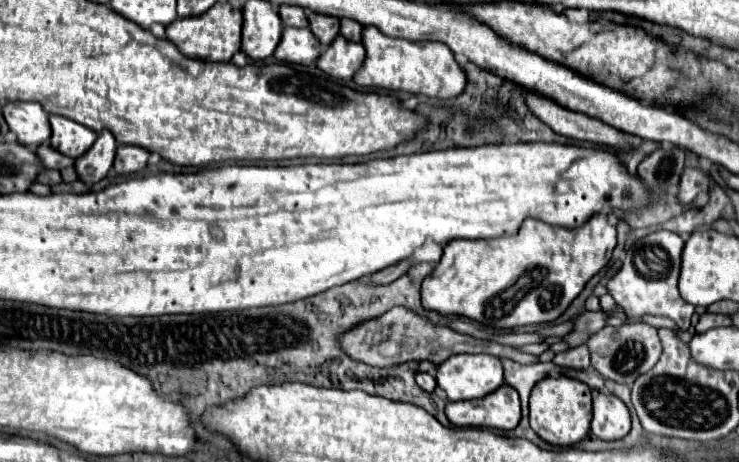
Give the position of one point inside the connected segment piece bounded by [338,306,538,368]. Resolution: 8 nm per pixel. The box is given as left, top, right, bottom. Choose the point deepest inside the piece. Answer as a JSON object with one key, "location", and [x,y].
{"location":[399,335]}

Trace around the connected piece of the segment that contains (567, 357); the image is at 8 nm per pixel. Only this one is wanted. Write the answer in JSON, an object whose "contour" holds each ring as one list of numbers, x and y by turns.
{"contour":[[582,344,582,346,568,348,566,352,556,354,552,362,558,364,558,366,566,366,566,368,582,370,582,368,588,368,588,366,590,366,590,352,588,352,588,348]]}

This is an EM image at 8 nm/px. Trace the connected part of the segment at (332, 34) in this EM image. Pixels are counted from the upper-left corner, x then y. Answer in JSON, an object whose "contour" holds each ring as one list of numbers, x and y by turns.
{"contour":[[310,12,310,14,308,14,308,20,310,20,310,30,312,30,312,34,314,34,324,46,328,46,328,42,332,42,332,38,336,38,338,32,340,32,340,20,334,18,334,16]]}

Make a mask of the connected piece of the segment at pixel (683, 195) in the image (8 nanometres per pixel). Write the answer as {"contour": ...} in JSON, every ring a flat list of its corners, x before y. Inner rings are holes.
{"contour":[[686,168,680,180,680,192,678,192,678,200,680,204,690,204,700,192,708,190,708,182,710,178,698,170,698,168]]}

